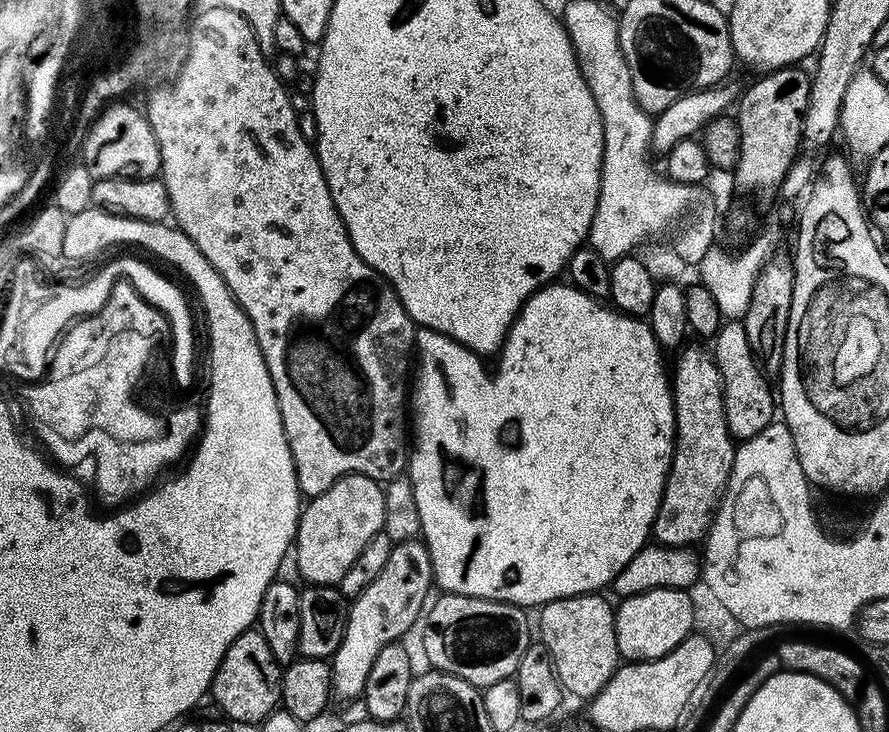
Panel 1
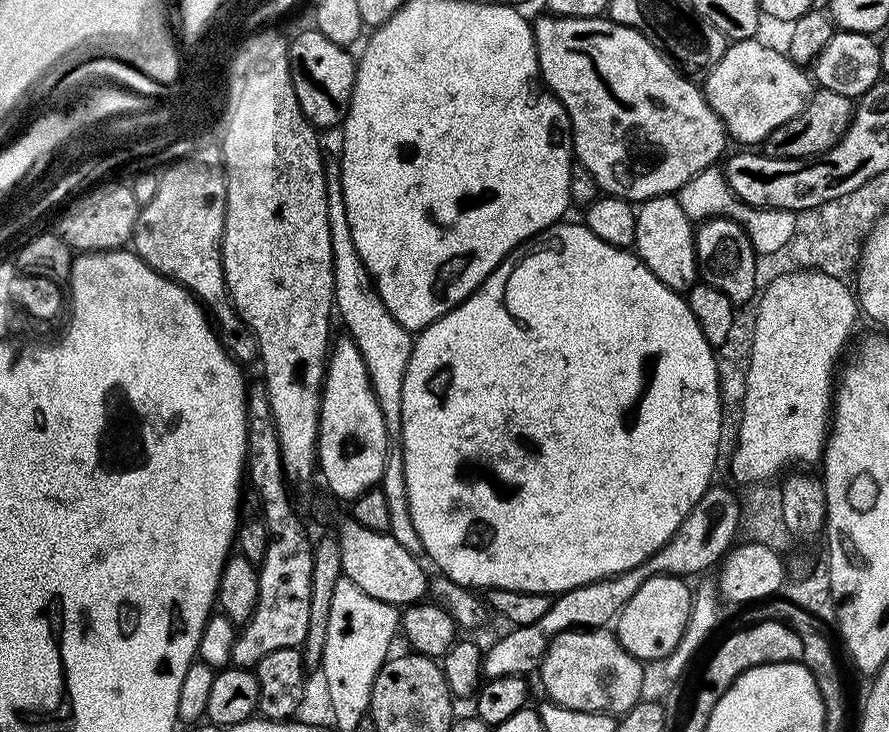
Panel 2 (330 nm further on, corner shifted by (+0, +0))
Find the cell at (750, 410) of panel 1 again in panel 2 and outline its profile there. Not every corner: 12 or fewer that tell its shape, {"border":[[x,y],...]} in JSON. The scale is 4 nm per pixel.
{"border":[[713,216],[695,229],[699,279],[733,304],[758,292],[744,225]]}

